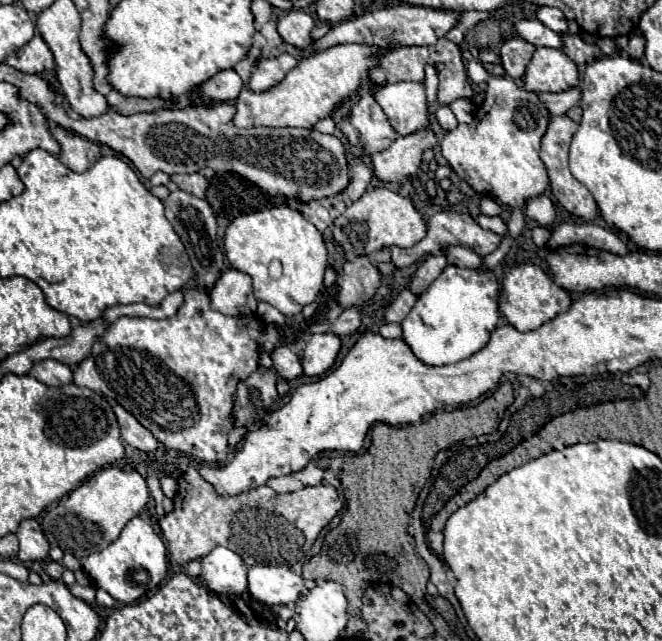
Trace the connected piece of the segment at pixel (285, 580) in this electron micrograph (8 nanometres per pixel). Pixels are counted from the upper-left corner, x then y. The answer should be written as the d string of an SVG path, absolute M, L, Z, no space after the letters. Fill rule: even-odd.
M256 565L248 569L248 589L266 605L288 605L304 593L304 579L288 565Z

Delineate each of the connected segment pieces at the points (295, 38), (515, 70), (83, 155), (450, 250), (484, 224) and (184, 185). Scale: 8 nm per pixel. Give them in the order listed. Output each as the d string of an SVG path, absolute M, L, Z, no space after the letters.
M290 11L284 17L280 17L278 21L278 33L280 37L294 45L294 47L308 47L308 43L312 43L312 29L314 29L314 19L312 15L304 13L304 11Z
M516 37L516 39L510 39L502 45L500 49L500 59L502 59L502 65L506 69L506 73L512 77L512 79L522 79L524 77L524 71L526 71L526 61L530 61L532 53L534 53L536 47L532 47L532 43Z
M52 125L52 133L62 147L62 153L58 155L58 159L76 173L86 171L88 167L92 167L92 163L96 163L96 159L102 157L102 147L98 143L92 143L58 125Z
M452 245L452 247L444 247L444 255L446 261L456 265L456 267L480 267L482 265L482 257L478 253L474 253L470 247L462 247L462 245Z
M478 215L478 217L474 217L474 221L476 221L482 229L490 229L490 231L498 233L500 237L504 237L504 235L508 233L508 229L506 229L506 225L504 225L504 221L502 221L500 217L486 217L486 215Z
M186 173L186 175L172 175L170 177L182 191L192 193L194 197L204 197L206 195L206 187L208 187L208 179L202 177L200 173Z

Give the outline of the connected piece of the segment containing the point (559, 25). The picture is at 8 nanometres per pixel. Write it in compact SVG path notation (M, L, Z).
M540 7L538 19L558 33L568 33L568 19L564 19L564 13L558 7Z

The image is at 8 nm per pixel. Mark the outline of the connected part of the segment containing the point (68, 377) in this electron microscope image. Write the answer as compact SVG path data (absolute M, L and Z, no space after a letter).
M44 359L40 363L34 363L30 375L34 375L38 381L42 381L44 385L66 385L72 383L72 371L68 365L54 361L54 359Z

